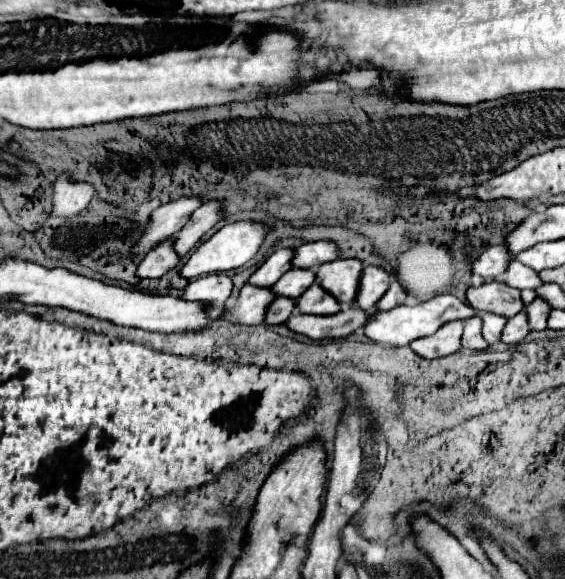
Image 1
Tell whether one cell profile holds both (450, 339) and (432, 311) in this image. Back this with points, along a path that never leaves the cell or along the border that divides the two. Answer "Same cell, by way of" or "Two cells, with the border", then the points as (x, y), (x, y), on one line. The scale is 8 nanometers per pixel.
Two cells, with the border (409, 346), (416, 339), (433, 335), (442, 325), (448, 324), (450, 321), (460, 320), (463, 322)

